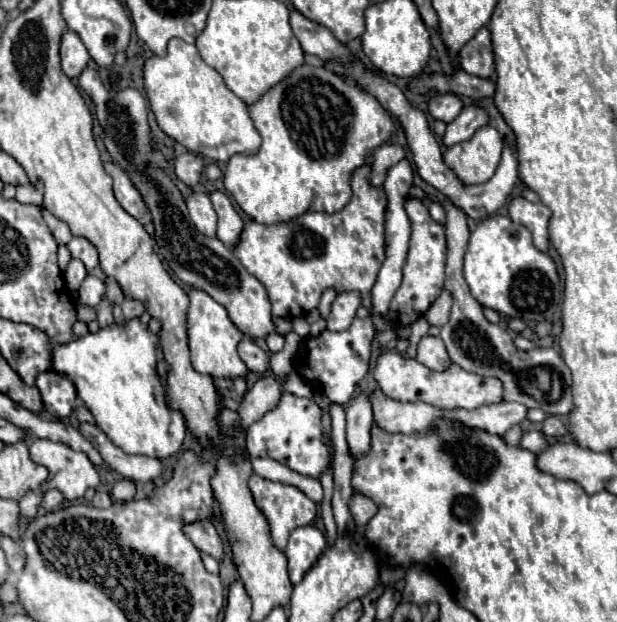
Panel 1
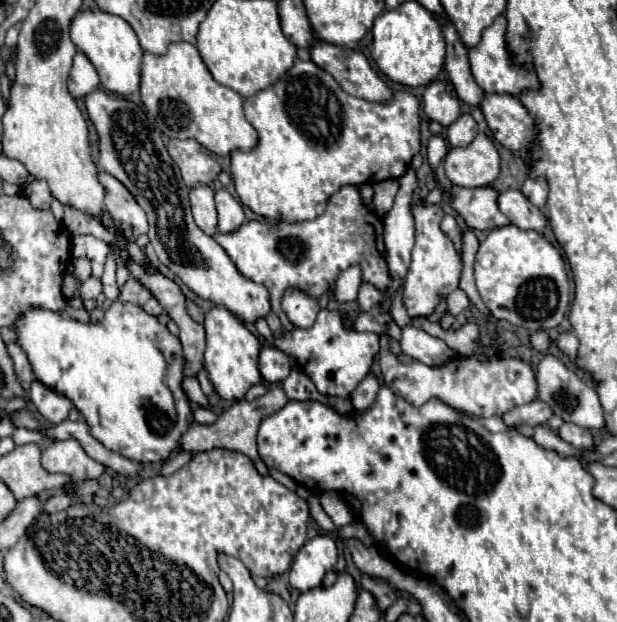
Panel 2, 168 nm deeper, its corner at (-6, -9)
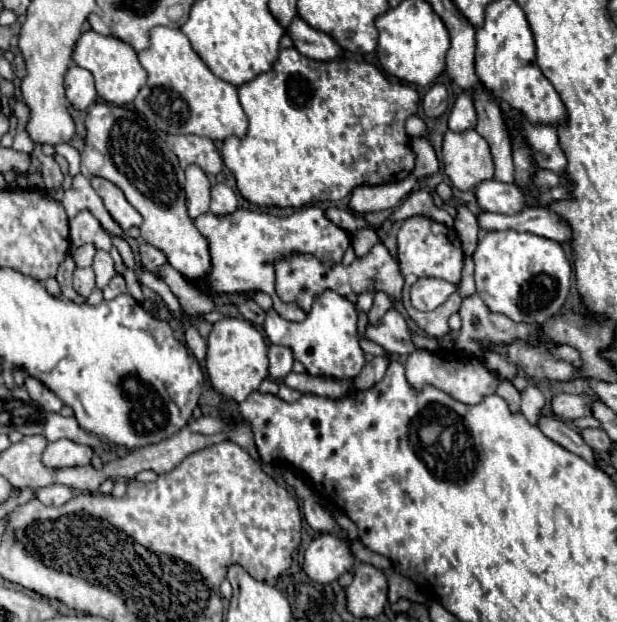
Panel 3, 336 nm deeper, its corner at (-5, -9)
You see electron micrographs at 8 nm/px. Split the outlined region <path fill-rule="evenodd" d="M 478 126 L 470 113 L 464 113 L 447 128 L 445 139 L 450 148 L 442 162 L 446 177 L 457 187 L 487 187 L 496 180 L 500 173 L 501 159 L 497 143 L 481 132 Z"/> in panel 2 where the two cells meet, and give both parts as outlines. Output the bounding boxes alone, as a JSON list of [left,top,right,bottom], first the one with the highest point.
[[445,113,479,147],[442,131,500,188]]

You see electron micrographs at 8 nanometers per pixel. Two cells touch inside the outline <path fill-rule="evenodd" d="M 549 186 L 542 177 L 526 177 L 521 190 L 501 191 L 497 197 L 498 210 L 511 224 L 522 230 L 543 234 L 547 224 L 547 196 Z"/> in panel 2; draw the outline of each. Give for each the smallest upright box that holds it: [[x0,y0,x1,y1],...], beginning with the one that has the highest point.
[[521,177,549,213],[497,189,547,234]]

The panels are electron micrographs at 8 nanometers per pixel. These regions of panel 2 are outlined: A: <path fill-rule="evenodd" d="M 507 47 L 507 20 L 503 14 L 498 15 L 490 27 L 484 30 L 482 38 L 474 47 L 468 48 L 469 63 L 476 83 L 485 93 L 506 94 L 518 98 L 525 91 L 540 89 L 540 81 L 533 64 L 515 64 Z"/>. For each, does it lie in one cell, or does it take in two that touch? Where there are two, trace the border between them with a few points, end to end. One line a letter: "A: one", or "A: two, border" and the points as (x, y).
A: one

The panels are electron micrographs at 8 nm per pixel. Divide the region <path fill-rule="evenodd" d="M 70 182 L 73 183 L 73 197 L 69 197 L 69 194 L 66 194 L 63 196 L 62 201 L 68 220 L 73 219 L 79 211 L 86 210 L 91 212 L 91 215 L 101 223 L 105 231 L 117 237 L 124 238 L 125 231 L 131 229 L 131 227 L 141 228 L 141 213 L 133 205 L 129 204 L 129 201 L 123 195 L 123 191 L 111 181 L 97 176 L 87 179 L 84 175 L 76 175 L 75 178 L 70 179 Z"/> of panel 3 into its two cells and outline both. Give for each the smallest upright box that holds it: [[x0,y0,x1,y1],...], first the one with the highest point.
[[62,175,125,238],[91,177,142,231]]

